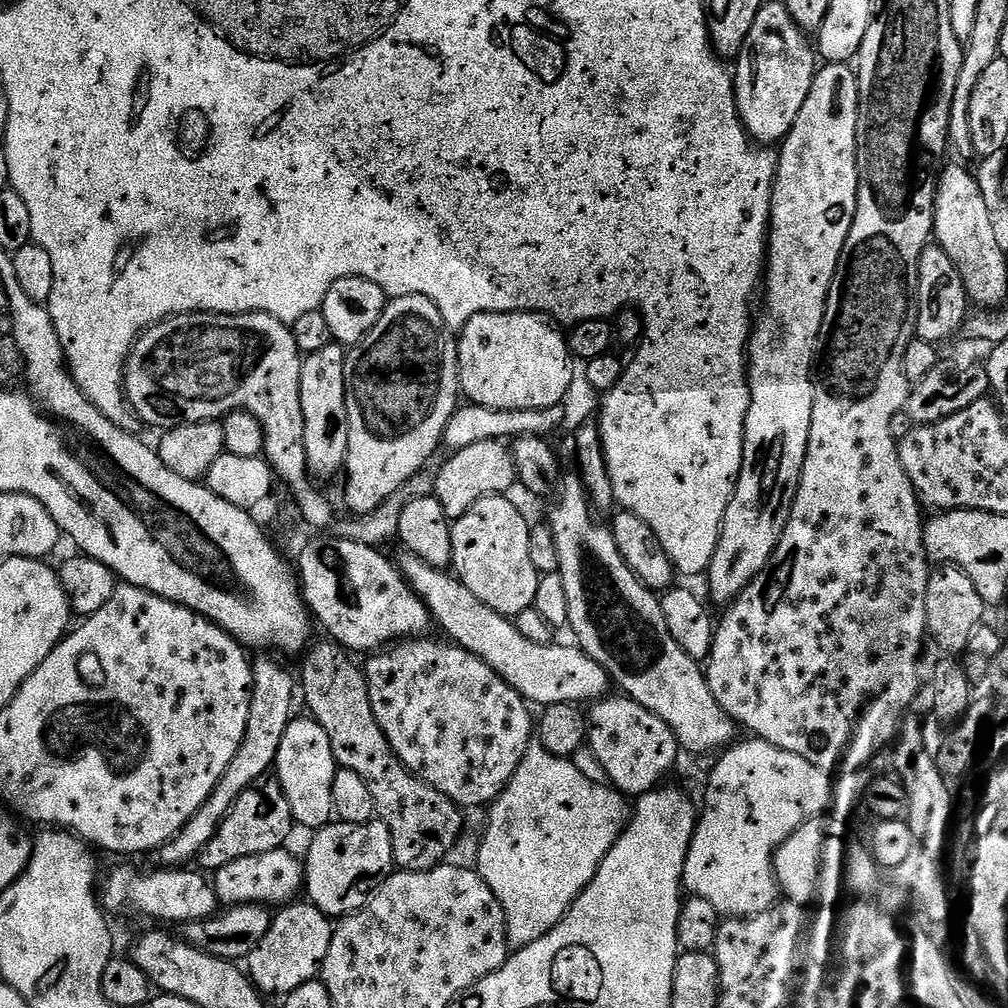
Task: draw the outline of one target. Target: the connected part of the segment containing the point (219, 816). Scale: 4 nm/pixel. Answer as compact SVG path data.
M268 654L257 655L252 660L252 697L250 698L250 714L246 718L246 734L242 744L238 746L238 754L234 754L234 762L226 766L226 772L203 806L199 808L181 831L173 838L167 840L155 853L154 859L160 866L184 866L187 860L199 857L202 846L214 838L220 829L220 823L228 817L228 812L234 802L250 785L257 780L265 779L270 769L275 765L278 746L282 742L282 734L286 734L288 721L293 719L292 695L297 695L298 684L292 676L279 664L276 659Z

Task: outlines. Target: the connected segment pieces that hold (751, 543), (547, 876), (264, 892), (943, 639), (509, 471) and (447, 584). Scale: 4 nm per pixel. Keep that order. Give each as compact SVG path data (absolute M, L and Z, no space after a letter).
M825 63L812 79L810 94L806 94L806 102L802 102L802 110L798 110L798 118L794 118L794 126L790 134L778 148L778 163L776 180L772 183L772 219L768 225L768 250L766 253L766 271L762 276L762 296L764 292L764 309L759 309L754 320L752 339L748 341L748 389L750 390L750 406L744 419L744 457L740 473L736 479L736 489L730 498L730 506L726 506L724 521L720 527L718 546L714 550L714 558L706 573L708 592L712 595L713 605L727 606L735 600L739 592L751 582L768 564L782 538L782 530L790 518L792 503L800 485L802 466L806 458L806 446L810 438L810 414L812 413L812 359L816 353L818 334L822 330L822 318L828 301L828 291L834 282L834 274L838 270L838 262L842 254L842 246L846 246L846 238L852 229L856 213L856 199L860 175L856 169L856 127L858 126L858 106L860 105L860 87L856 81L857 73L851 72L848 64Z
M539 742L528 747L518 770L514 770L514 778L510 778L510 782L502 790L500 797L492 801L487 809L487 812L489 811L488 825L484 828L484 837L480 840L480 849L477 850L476 861L474 861L476 871L480 873L486 886L490 886L490 890L494 890L494 898L498 898L504 911L504 925L508 935L509 949L525 948L530 946L530 942L538 942L538 938L542 938L550 930L554 930L554 926L568 913L568 907L575 902L580 891L592 881L602 858L606 856L610 846L618 840L620 833L624 831L626 823L626 804L624 808L624 803L626 800L621 793L608 784L590 782L590 779L586 778L586 774L582 774L569 757L550 754Z
M275 848L266 854L254 854L250 858L238 858L238 862L230 862L222 866L214 874L214 889L216 891L217 901L221 905L231 906L234 904L263 904L265 906L287 906L301 895L304 888L304 865L298 859L288 853L284 848Z
M953 564L933 567L928 574L926 586L926 626L927 635L944 651L944 654L964 654L968 652L970 634L985 619L986 605L982 594L978 594L974 582L966 578L961 568Z
M501 441L478 442L474 446L466 446L466 450L451 453L447 458L449 460L441 466L440 473L436 476L434 495L437 502L444 507L449 521L455 522L459 516L466 514L466 510L474 502L487 496L507 493L507 488L517 483L511 451Z
M404 554L398 560L398 567L414 594L428 607L429 617L435 627L437 624L451 643L486 662L486 666L490 666L490 670L494 670L494 674L498 674L498 678L502 678L518 695L524 697L529 705L580 706L583 700L595 702L609 695L608 671L594 662L594 658L586 655L579 646L559 642L539 644L530 642L530 638L522 638L509 617L490 610L490 606L486 606L486 602L482 602L482 598L477 598L472 591L466 590L464 583L456 579L451 571L430 566L417 556Z

